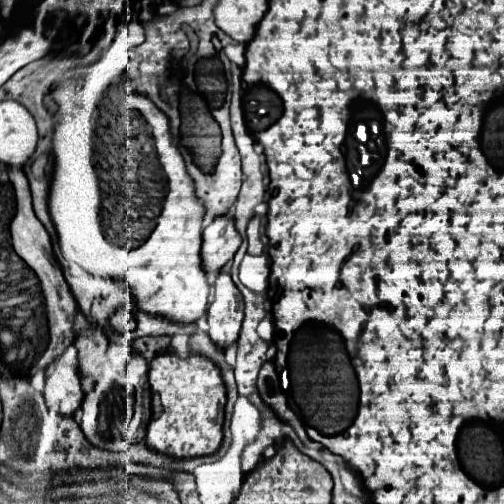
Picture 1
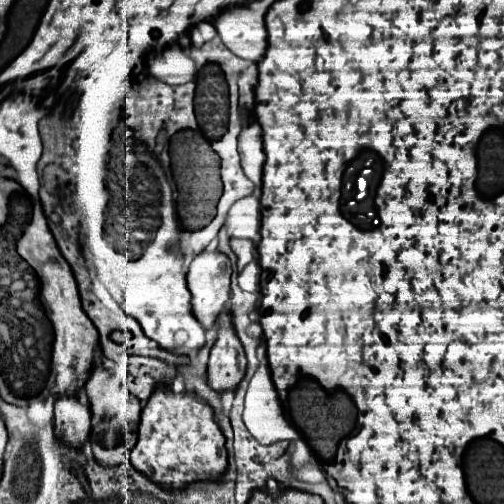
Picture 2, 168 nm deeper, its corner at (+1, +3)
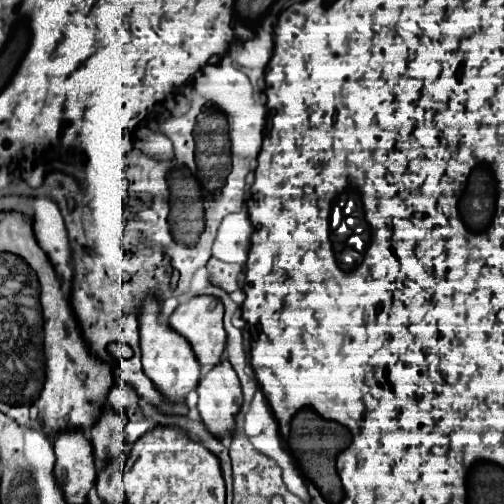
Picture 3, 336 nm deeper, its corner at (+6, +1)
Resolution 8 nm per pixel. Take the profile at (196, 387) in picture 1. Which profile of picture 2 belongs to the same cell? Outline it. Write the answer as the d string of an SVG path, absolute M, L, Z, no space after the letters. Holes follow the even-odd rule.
M158 384L142 408L138 444L130 454L130 462L156 484L182 488L194 480L218 478L226 470L224 442L224 434L206 402L194 398L194 394L176 394L170 386Z

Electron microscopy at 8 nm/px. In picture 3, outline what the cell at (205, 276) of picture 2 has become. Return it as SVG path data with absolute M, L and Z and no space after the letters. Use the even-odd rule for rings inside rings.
M213 296L189 298L173 312L173 316L169 318L169 328L179 332L189 342L189 346L193 346L193 354L197 356L197 362L201 364L203 370L209 370L223 360L227 334L223 330L223 304L217 298Z

